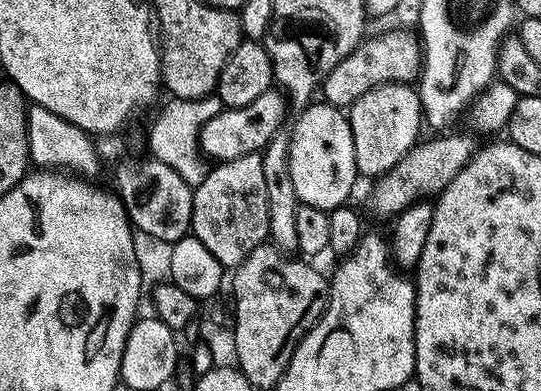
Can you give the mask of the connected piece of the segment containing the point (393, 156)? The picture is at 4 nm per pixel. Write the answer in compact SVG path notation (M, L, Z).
M383 82L374 86L349 107L353 152L359 174L369 178L388 174L420 141L419 125L424 125L423 102L418 89L406 82Z

